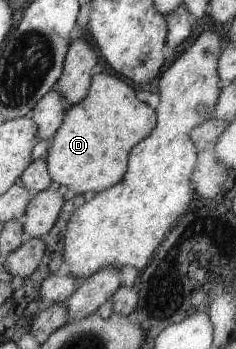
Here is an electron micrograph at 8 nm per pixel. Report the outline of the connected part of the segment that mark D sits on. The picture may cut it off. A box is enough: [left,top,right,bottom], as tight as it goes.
[20,71,157,195]

